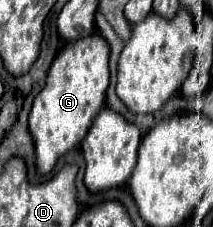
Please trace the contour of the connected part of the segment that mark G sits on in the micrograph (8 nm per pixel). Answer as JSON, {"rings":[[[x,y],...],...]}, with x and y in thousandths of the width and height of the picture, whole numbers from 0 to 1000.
{"rings":[[[460,145],[310,198],[254,260],[207,392],[169,419],[141,489],[141,595],[169,656],[178,762],[235,762],[263,709],[329,656],[366,648],[413,586],[441,507],[488,471],[498,383],[516,366],[507,313],[507,189]]]}

